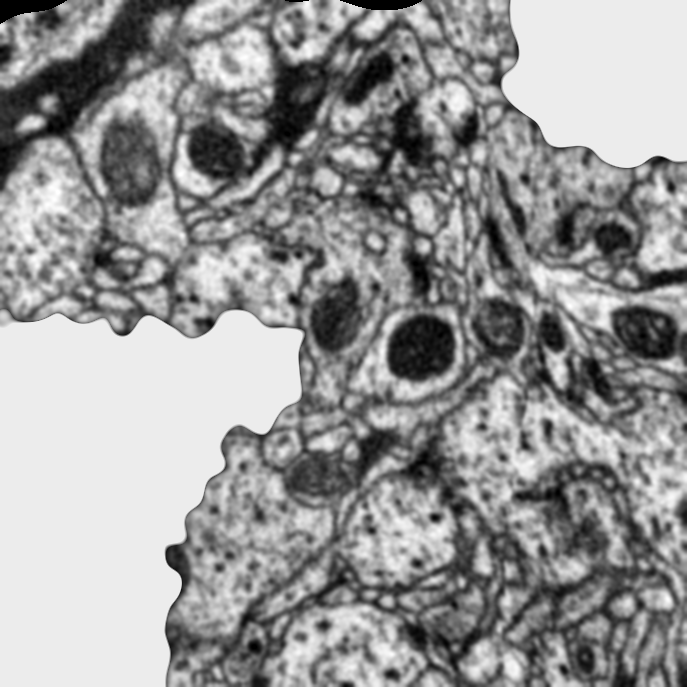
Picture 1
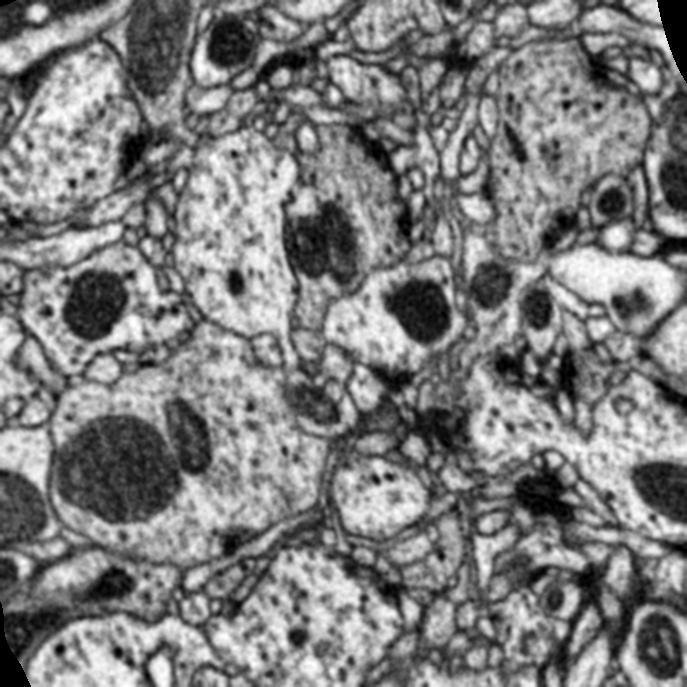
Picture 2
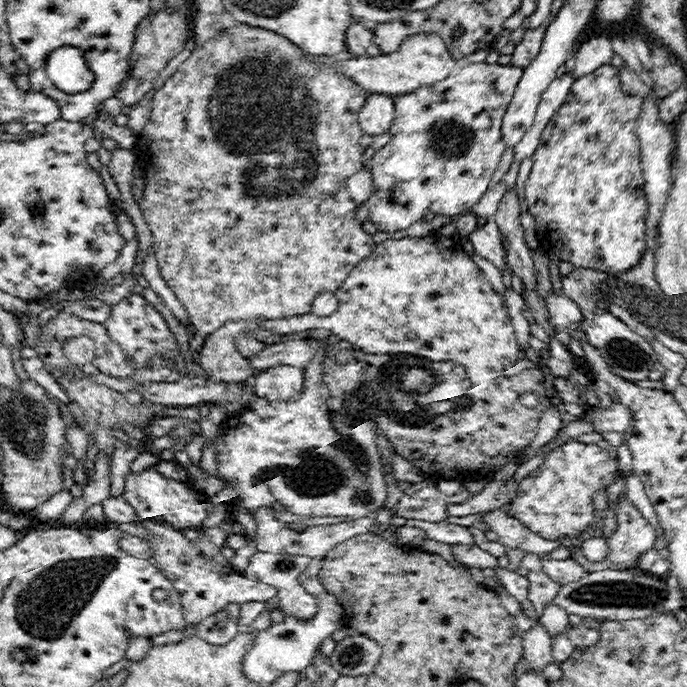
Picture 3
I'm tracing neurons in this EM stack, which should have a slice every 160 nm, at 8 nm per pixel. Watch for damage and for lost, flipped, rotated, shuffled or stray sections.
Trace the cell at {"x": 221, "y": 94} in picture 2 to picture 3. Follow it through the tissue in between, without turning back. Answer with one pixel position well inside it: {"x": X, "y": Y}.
{"x": 562, "y": 308}

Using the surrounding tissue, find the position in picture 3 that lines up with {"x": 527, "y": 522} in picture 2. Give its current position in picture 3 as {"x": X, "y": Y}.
{"x": 63, "y": 459}

